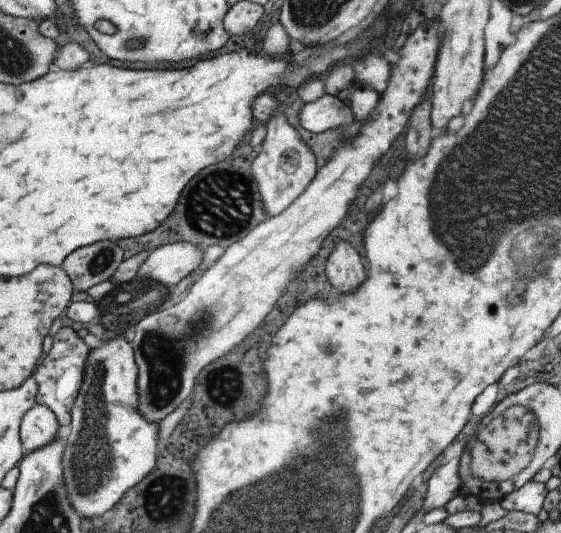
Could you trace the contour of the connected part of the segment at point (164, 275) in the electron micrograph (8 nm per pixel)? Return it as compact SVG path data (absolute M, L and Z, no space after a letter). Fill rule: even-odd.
M177 242L157 248L145 264L141 264L137 278L139 281L151 280L155 284L173 288L191 272L195 272L203 260L203 250L189 242Z

